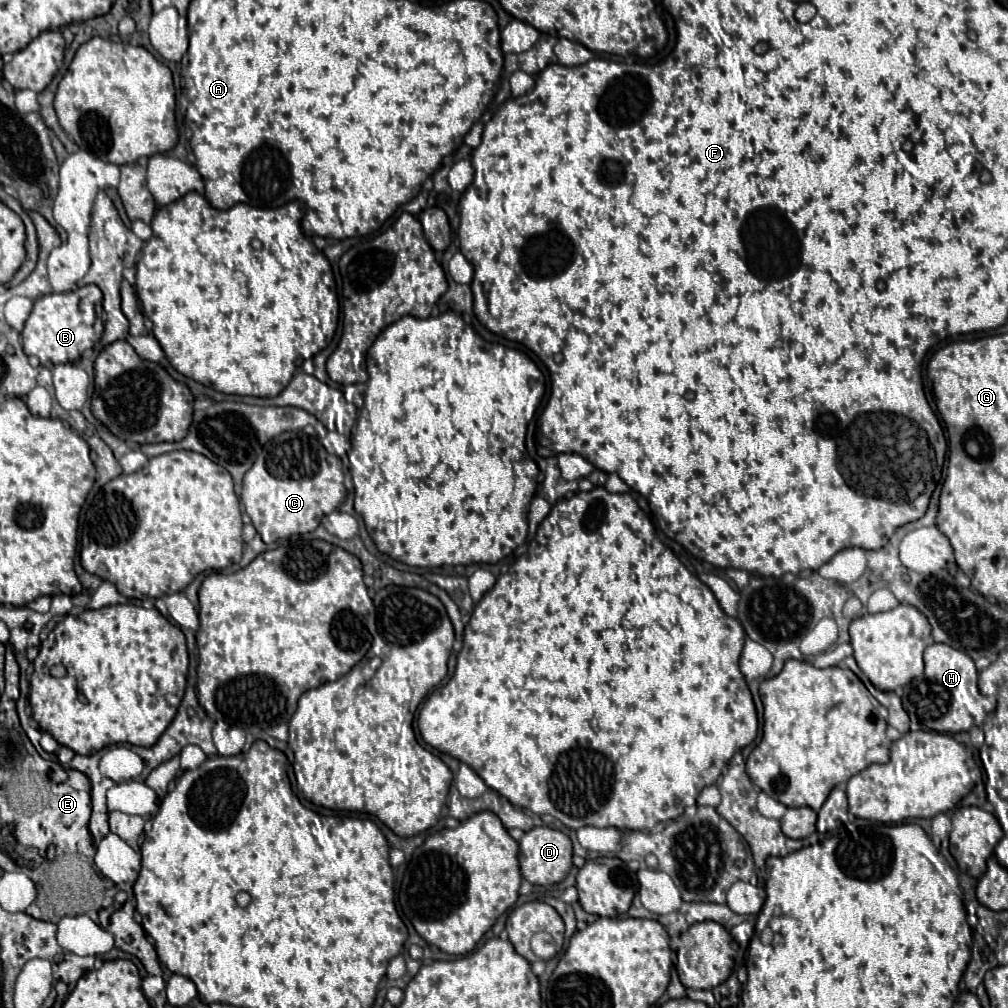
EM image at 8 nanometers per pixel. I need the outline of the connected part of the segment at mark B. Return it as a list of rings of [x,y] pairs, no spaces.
[[[85,285],[67,293],[47,293],[35,299],[35,305],[21,331],[23,349],[27,355],[39,357],[43,367],[53,367],[65,361],[77,361],[79,355],[93,347],[103,335],[103,295],[97,285]]]

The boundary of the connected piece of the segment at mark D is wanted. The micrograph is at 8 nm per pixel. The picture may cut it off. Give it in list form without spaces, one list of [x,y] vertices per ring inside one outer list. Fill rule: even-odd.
[[[533,827],[519,841],[521,875],[533,885],[559,883],[571,869],[571,839],[557,829]]]

